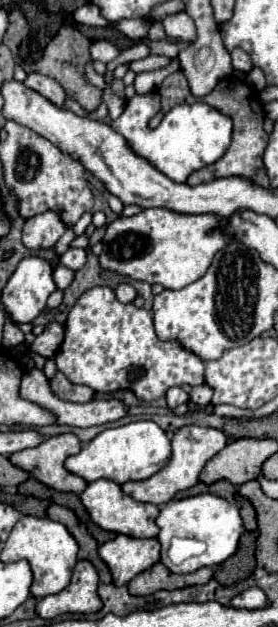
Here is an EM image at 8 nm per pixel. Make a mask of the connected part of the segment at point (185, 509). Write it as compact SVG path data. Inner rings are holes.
M199 494L199 496L191 496L191 498L183 498L183 500L171 500L165 506L161 506L161 512L159 512L155 522L159 526L159 536L157 538L161 542L161 562L171 572L179 572L179 574L195 572L201 566L209 566L209 568L219 566L221 562L225 562L237 550L237 542L239 542L239 536L243 532L243 522L241 522L239 510L233 504L229 504L225 498L215 496L215 494ZM173 536L199 538L207 544L207 550L201 556L195 556L195 558L183 562L181 566L175 566L167 556L169 540Z

